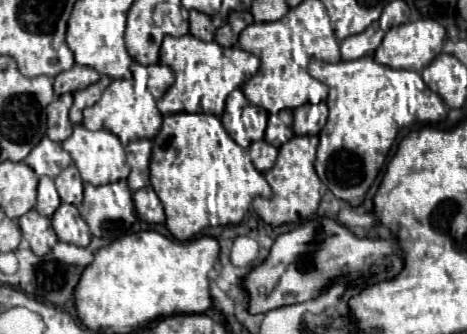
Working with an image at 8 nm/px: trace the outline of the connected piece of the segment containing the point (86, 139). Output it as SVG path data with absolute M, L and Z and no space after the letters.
M75 125L71 137L65 139L61 145L71 155L73 163L77 165L77 169L81 173L81 179L85 183L91 183L91 185L115 183L117 179L127 179L127 175L129 175L125 149L123 149L121 141L109 131L89 131L83 125Z

